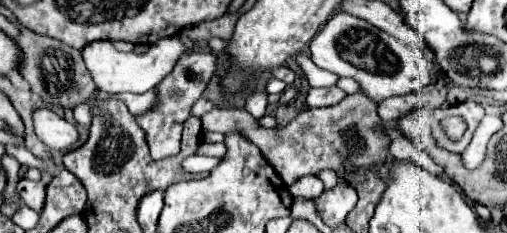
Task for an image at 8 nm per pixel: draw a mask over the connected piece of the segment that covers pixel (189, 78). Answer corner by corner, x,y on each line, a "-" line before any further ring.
190,52
190,54
186,54
186,58
182,58
182,62
178,62
174,72
156,86
158,104
152,110
148,110
146,114
136,116
138,126
146,134
146,142
148,142
148,148
150,148
150,154
154,160
162,160
162,158
168,158
168,156
174,156
180,152
182,126
190,118
190,110
192,110
194,102
202,98
202,92
214,72
216,72
216,58
212,54

